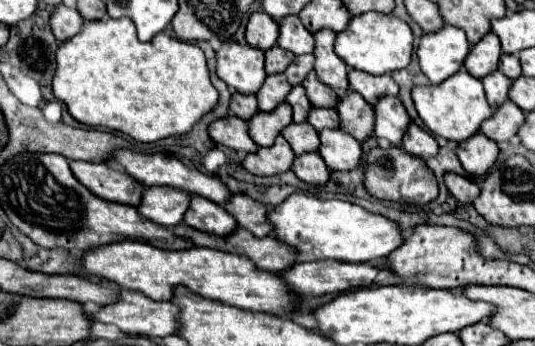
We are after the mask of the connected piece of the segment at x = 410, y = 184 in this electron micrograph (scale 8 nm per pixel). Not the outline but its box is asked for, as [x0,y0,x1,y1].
[364,147,438,205]

